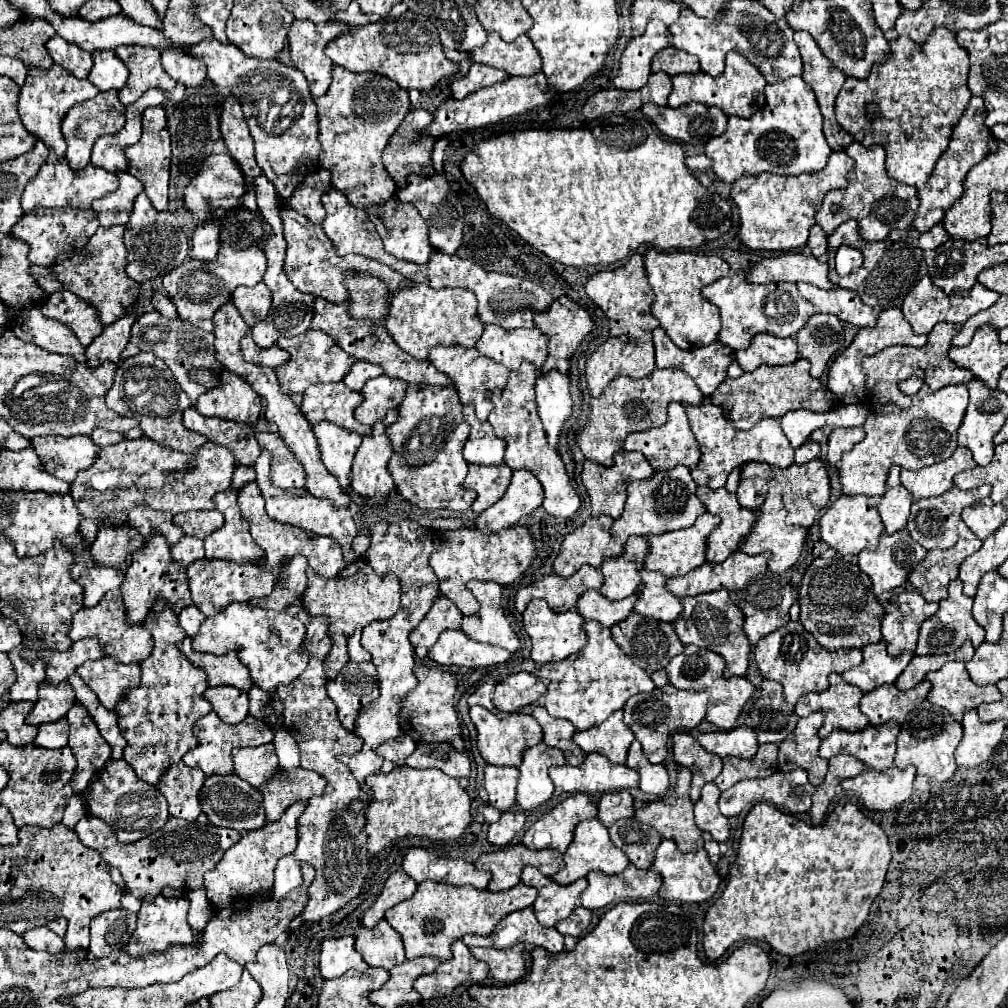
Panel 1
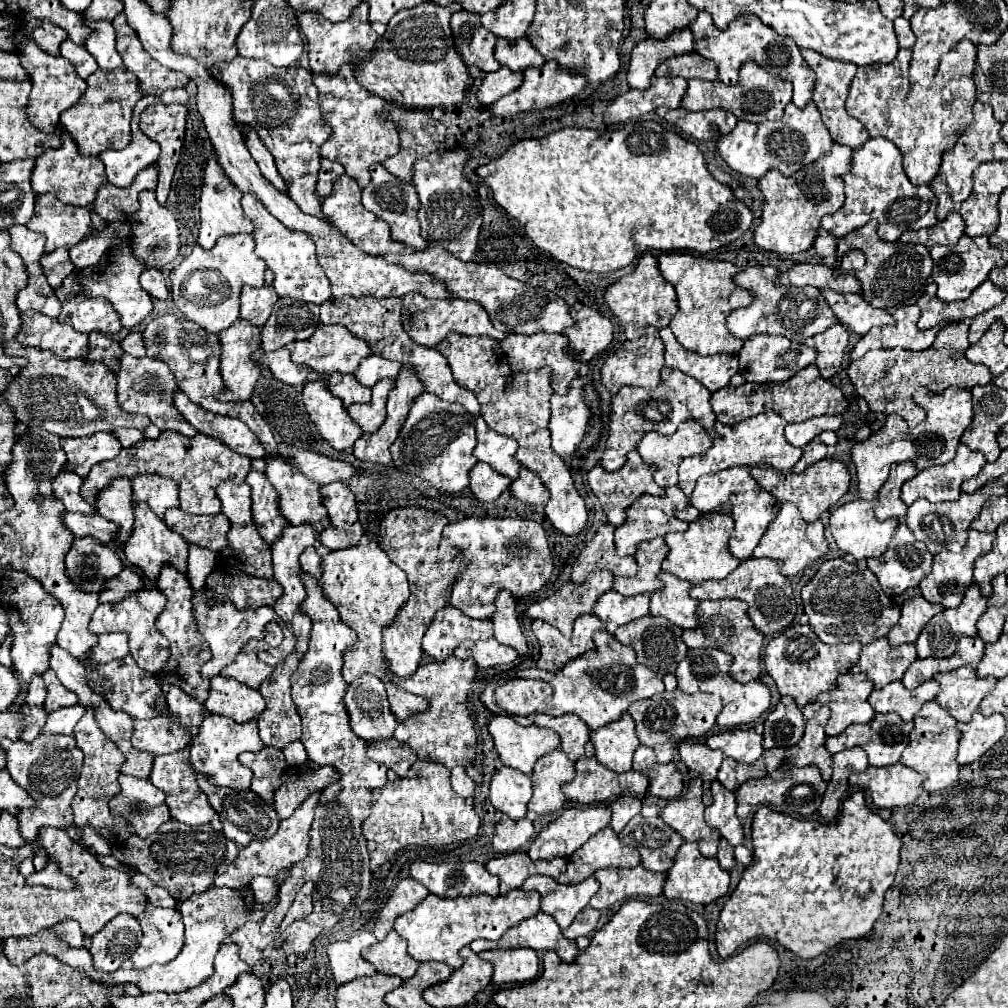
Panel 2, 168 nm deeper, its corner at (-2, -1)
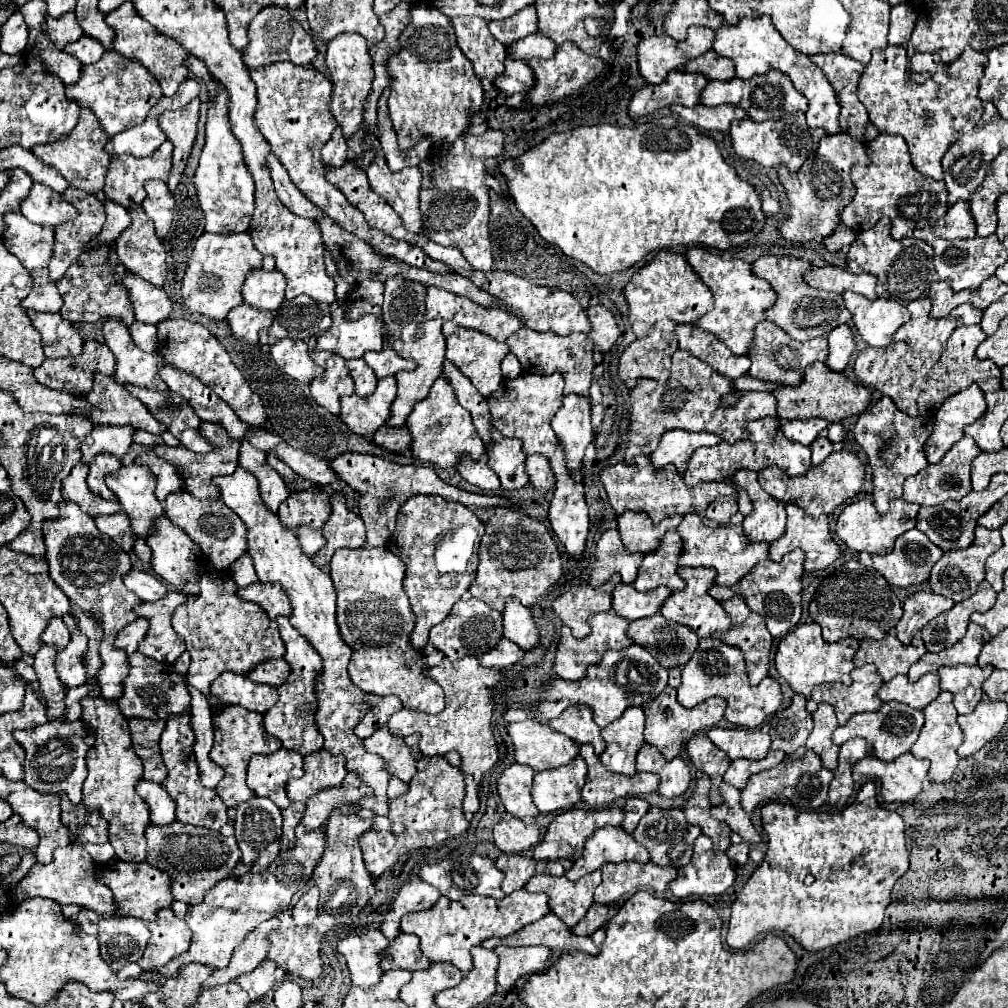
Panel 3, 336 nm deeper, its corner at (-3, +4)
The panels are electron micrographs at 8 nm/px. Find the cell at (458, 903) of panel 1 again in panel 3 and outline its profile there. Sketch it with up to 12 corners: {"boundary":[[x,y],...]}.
{"boundary":[[524,888],[502,900],[442,896],[406,914],[430,962],[472,968],[470,950],[548,912]]}

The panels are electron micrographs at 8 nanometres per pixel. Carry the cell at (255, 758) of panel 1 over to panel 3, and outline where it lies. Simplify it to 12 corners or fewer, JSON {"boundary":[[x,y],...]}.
{"boundary":[[280,748],[256,754],[248,786],[290,804],[286,784],[302,778],[302,754]]}

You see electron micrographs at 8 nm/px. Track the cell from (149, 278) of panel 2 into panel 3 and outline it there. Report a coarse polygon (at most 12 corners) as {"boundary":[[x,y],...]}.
{"boundary":[[142,206],[118,236],[120,262],[154,286],[166,282],[166,250]]}

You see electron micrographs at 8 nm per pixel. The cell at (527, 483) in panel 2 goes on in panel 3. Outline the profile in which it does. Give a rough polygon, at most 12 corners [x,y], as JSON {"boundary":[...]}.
{"boundary":[[542,454],[526,458],[530,484],[538,490],[554,486],[550,462]]}

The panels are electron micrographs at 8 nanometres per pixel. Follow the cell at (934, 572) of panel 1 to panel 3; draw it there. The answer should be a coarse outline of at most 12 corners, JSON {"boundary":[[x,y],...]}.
{"boundary":[[976,526],[970,548],[946,552],[930,588],[954,602],[984,580],[986,558],[1002,546],[1000,530]]}

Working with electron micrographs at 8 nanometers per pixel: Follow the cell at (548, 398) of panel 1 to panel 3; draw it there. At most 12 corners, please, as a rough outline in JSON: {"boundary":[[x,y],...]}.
{"boundary":[[564,396],[552,428],[568,468],[578,470],[594,440],[590,400]]}

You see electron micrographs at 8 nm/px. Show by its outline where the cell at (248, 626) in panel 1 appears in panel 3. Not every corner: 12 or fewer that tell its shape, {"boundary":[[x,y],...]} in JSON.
{"boundary":[[224,570],[172,626],[192,656],[186,680],[208,698],[222,672],[248,676],[284,656],[278,626],[236,596]]}

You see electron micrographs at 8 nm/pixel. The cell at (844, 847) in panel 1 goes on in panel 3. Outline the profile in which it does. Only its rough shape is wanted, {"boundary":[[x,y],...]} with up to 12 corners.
{"boundary":[[866,782],[840,812],[762,808],[768,860],[728,946],[806,950],[882,926],[904,820]]}

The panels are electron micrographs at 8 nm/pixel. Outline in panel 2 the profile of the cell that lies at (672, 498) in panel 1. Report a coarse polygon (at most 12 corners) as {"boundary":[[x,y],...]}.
{"boundary":[[673,485],[665,495],[641,495],[615,529],[617,555],[637,543],[687,531],[675,511],[689,499]]}

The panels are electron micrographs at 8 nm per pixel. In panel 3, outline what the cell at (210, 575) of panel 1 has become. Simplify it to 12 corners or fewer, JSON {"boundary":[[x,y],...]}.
{"boundary":[[256,582],[244,598],[270,618],[290,618],[292,606],[282,586]]}

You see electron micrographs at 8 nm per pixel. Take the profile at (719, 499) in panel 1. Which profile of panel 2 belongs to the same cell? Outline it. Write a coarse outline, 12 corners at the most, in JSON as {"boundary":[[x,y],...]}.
{"boundary":[[749,467],[703,475],[689,503],[711,513],[731,505],[729,551],[749,559],[781,501]]}

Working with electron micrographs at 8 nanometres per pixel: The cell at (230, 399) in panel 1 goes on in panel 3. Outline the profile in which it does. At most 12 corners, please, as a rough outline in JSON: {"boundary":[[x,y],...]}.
{"boundary":[[240,304],[228,314],[234,336],[258,344],[258,330],[272,326],[274,312]]}

